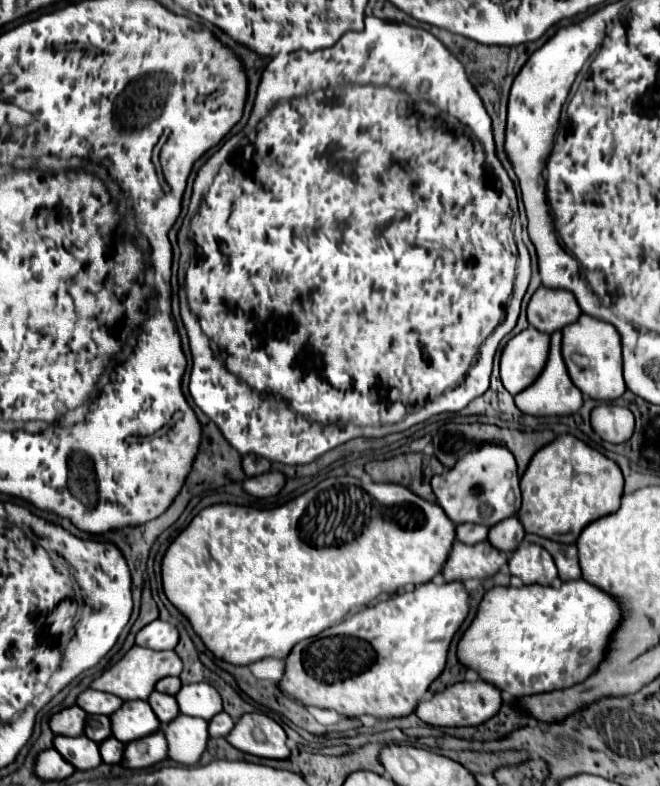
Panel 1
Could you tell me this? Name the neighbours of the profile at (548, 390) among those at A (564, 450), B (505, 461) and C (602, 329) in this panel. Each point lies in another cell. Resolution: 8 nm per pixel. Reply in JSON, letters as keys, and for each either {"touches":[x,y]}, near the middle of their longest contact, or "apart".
{"A":"apart","B":"apart","C":{"touches":[566,367]}}

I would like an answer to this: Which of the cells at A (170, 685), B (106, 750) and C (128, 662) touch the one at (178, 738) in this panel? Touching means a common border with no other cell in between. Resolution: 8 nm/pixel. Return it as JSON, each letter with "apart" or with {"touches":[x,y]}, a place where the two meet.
{"A":"apart","B":"apart","C":"apart"}

